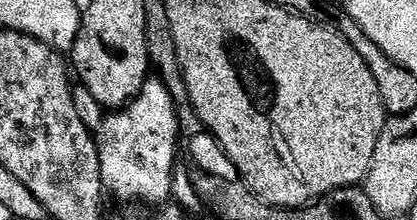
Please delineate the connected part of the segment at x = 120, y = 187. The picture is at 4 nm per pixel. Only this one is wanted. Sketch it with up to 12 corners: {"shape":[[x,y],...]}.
{"shape":[[147,78],[97,128],[103,188],[165,204],[180,128]]}

